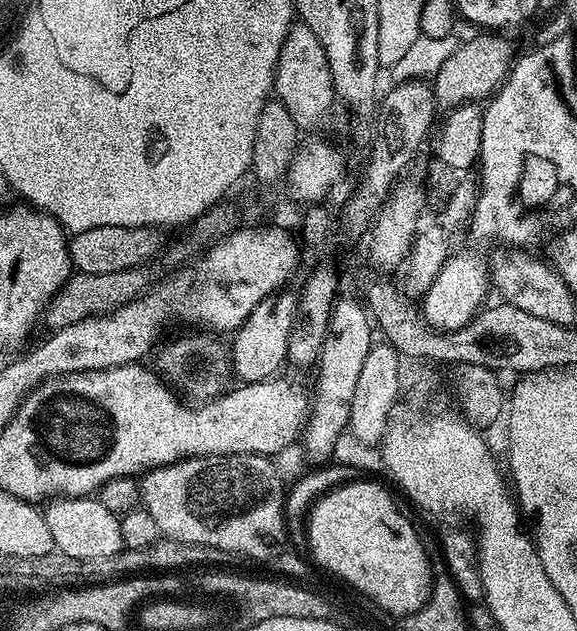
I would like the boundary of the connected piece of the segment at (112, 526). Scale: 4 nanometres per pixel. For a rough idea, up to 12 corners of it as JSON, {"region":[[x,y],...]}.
{"region":[[93,496],[44,512],[55,550],[79,563],[124,548],[119,514]]}

